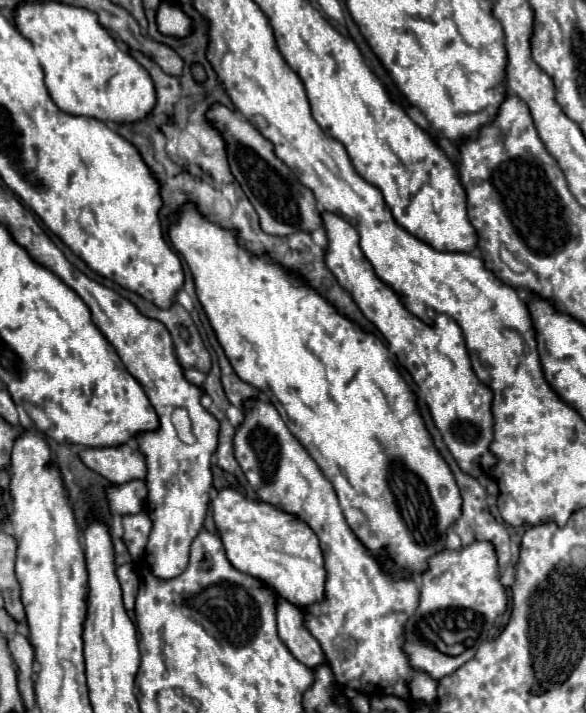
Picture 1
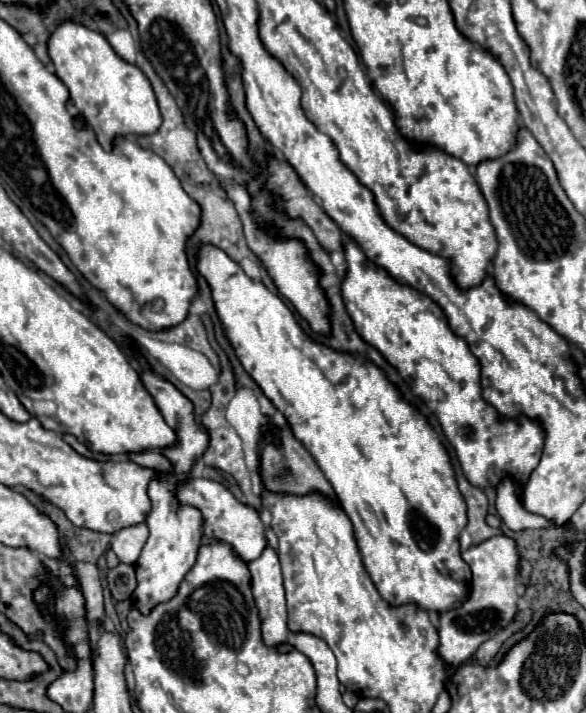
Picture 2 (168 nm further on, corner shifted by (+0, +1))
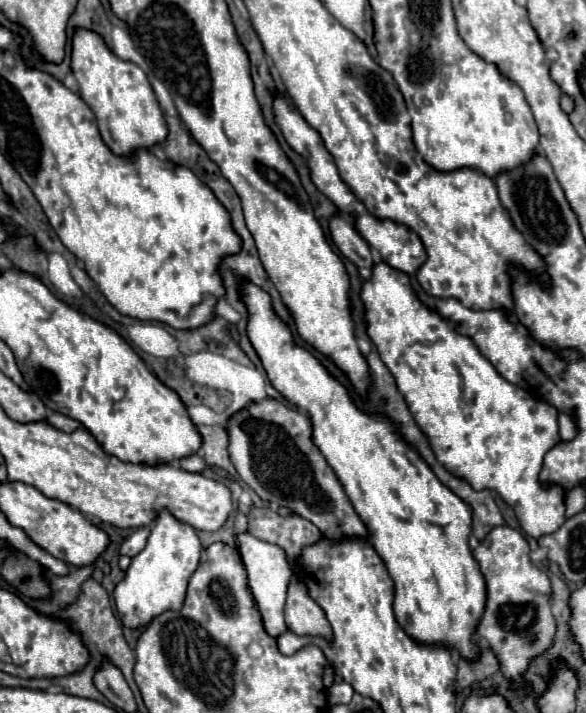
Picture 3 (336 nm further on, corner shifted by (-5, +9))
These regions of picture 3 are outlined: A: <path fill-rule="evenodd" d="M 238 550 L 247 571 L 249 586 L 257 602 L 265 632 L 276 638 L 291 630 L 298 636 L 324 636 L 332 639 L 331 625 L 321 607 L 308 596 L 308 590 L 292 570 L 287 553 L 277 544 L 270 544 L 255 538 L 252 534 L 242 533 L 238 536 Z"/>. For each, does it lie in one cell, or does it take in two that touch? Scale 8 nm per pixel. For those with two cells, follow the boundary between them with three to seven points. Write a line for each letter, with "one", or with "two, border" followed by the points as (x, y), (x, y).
A: two, border (294, 575), (287, 588), (283, 611), (283, 620), (288, 628)

